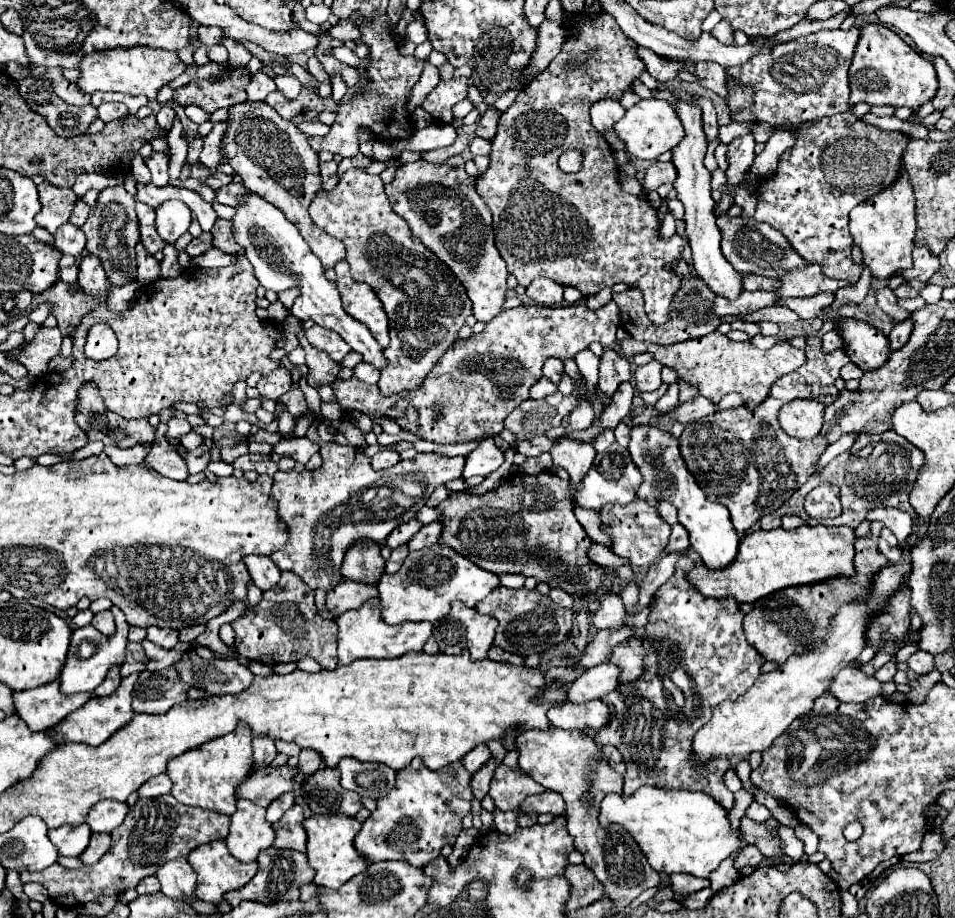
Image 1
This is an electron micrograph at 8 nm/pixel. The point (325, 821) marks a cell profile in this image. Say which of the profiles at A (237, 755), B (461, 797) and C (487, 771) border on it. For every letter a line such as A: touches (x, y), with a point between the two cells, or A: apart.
A: apart
B: touches (356, 845)
C: apart

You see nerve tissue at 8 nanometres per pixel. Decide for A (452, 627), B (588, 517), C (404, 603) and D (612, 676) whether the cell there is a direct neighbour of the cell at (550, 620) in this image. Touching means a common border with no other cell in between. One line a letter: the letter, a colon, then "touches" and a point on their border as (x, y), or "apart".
A: touches (490, 616)
B: apart
C: touches (488, 595)
D: apart

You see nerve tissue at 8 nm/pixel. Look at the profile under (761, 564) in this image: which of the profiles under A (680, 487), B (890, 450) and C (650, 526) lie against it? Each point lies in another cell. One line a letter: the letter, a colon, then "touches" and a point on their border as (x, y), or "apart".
A: touches (728, 565)
B: touches (770, 529)
C: apart

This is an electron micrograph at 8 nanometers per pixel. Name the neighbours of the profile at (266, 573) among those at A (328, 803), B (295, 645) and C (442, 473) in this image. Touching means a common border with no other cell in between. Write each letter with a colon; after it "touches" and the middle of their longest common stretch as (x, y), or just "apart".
A: apart
B: touches (274, 585)
C: touches (275, 564)

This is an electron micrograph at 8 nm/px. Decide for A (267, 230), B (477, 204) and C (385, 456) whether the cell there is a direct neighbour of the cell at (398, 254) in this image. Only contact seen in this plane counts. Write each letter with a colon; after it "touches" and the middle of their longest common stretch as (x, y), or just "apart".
A: touches (385, 360)
B: touches (429, 248)
C: apart

